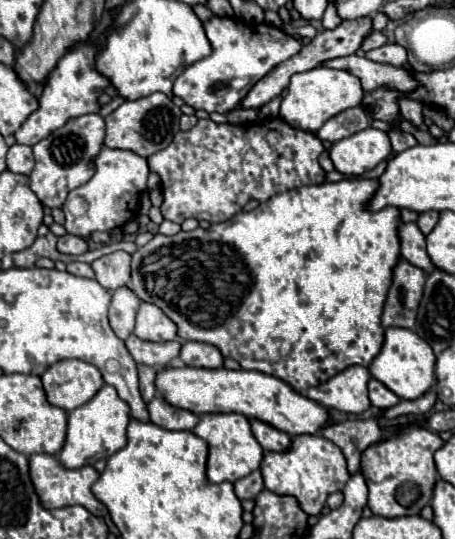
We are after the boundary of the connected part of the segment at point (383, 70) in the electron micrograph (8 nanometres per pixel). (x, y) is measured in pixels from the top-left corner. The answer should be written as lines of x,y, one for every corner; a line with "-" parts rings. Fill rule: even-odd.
346,55
346,57
336,57
330,61
324,61
322,65
332,67
332,69
350,71
352,75
356,75
360,79
364,91
374,91
378,87
394,87
400,91
416,89
416,81
406,69
374,63
374,61
368,61
366,57

